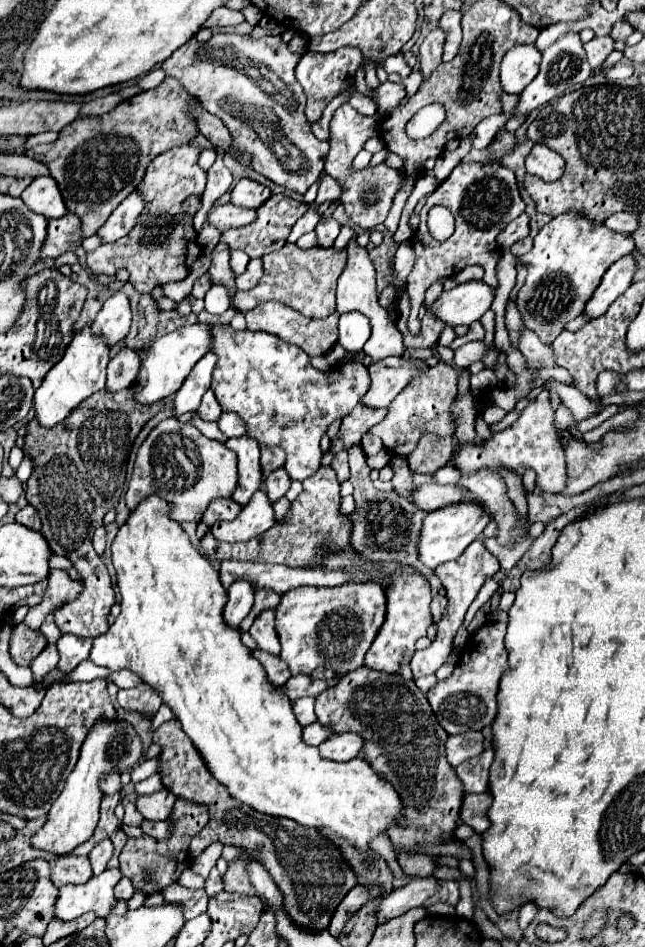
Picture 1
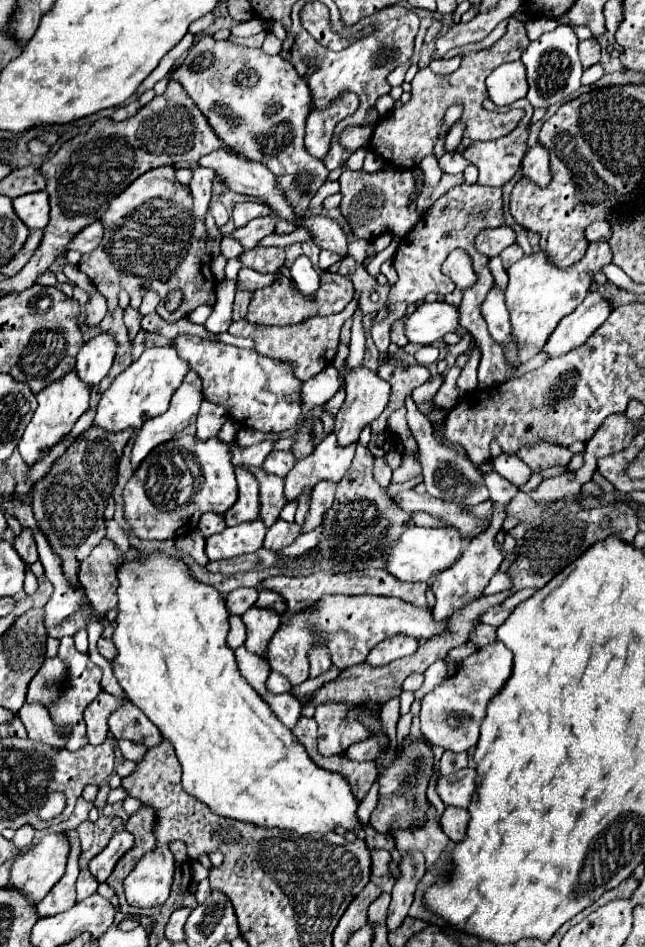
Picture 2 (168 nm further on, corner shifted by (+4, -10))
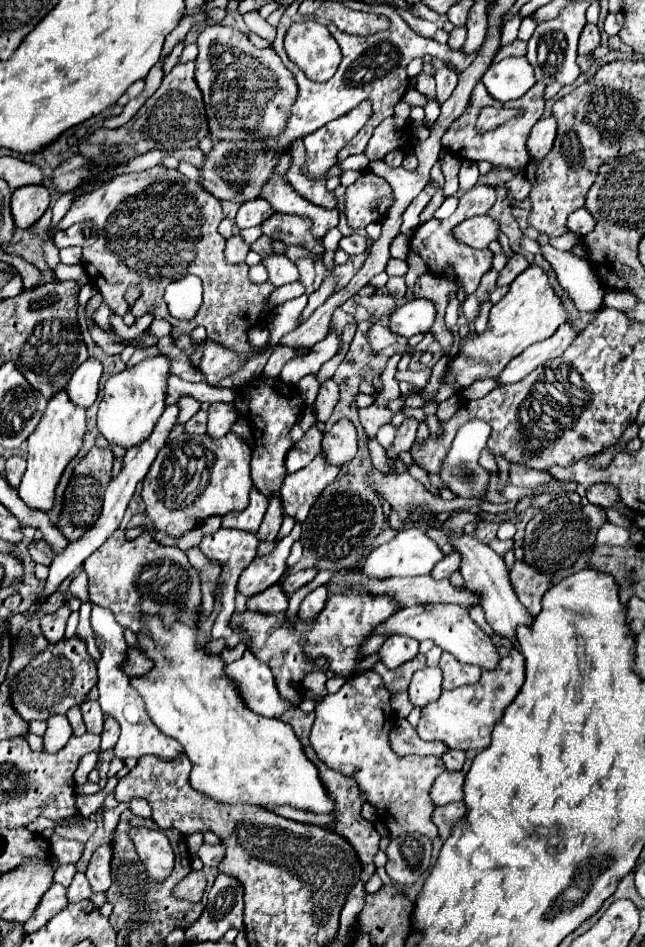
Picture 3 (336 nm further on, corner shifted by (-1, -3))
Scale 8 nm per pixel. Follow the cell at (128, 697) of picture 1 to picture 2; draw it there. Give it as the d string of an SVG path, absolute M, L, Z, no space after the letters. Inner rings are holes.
M99 693L97 699L87 707L85 723L87 723L89 743L101 743L103 741L99 737L105 737L109 733L107 719L109 719L111 711L115 711L121 703L123 703L123 699L115 699L115 695Z

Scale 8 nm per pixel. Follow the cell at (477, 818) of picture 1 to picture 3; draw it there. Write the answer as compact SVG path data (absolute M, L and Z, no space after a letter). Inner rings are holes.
M450 802L446 806L440 806L434 810L432 814L432 820L438 828L438 836L440 840L446 840L450 836L450 830L452 830L452 824L456 820L460 820L462 816L466 814L466 804L464 802Z

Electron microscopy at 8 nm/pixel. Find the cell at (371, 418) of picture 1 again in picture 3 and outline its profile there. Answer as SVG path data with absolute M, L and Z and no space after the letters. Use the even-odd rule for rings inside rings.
M316 456L302 470L288 474L280 490L284 516L292 516L296 522L302 522L322 490L336 480L338 472L338 466L330 466L322 456Z

